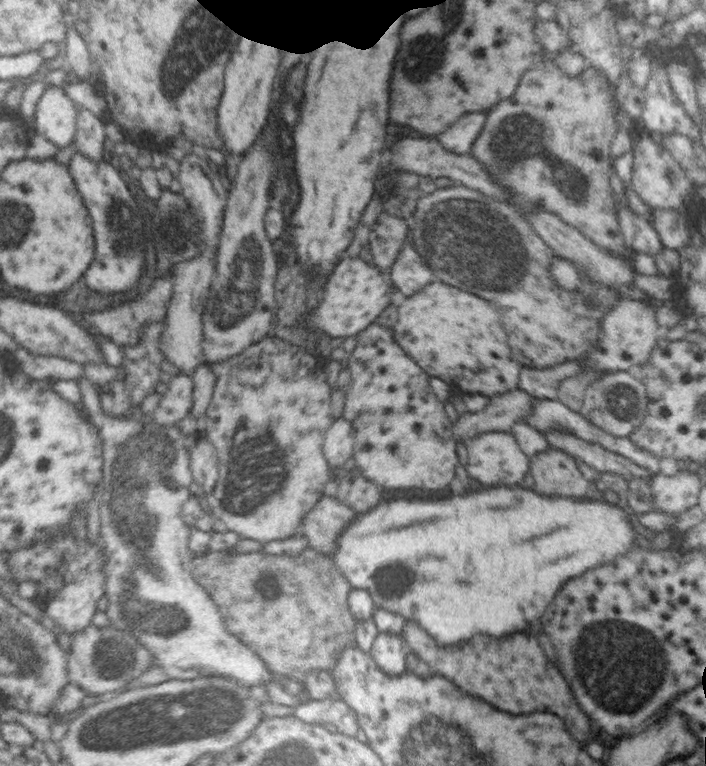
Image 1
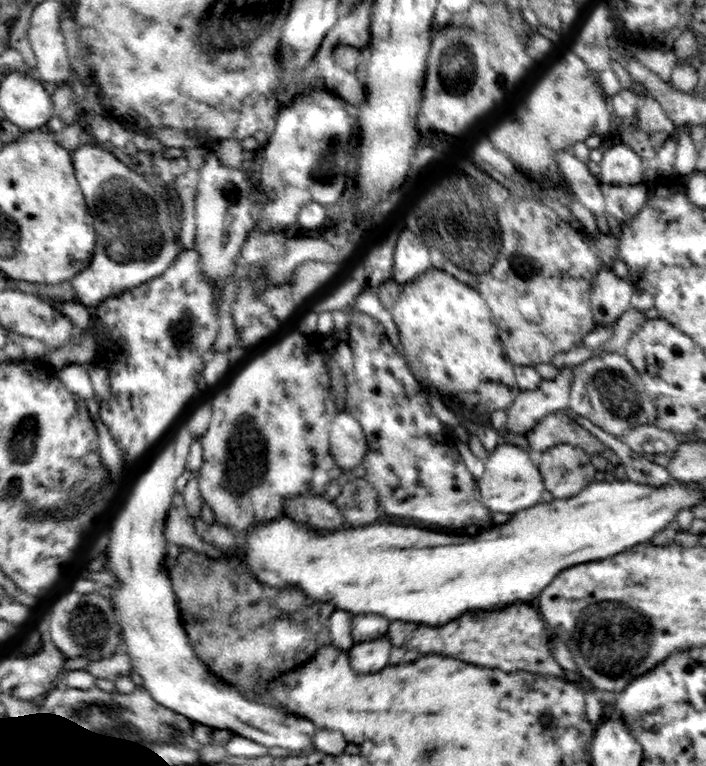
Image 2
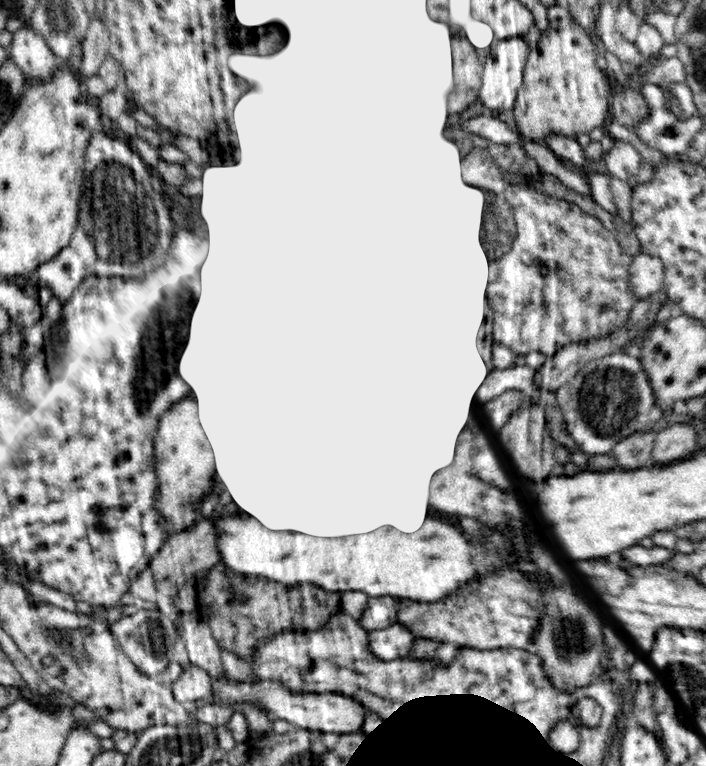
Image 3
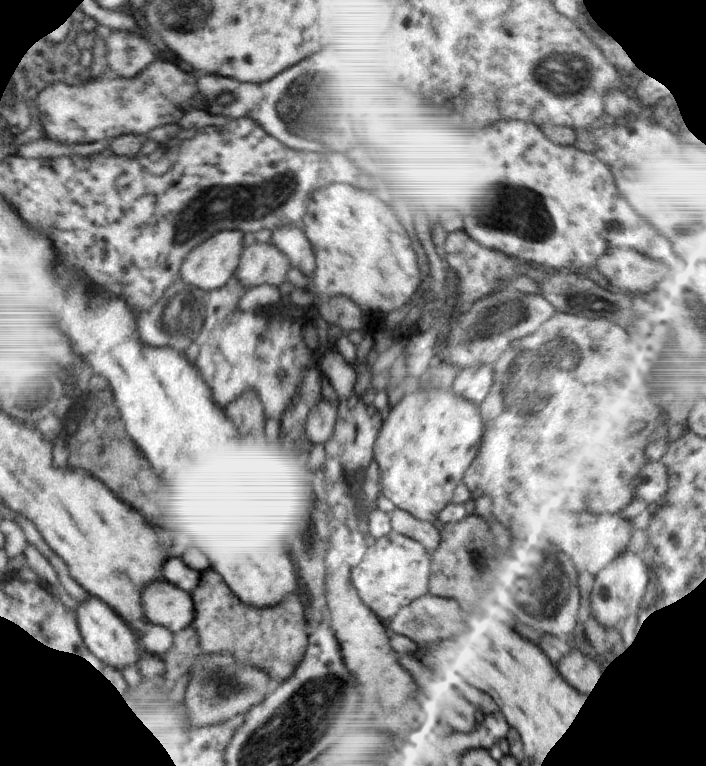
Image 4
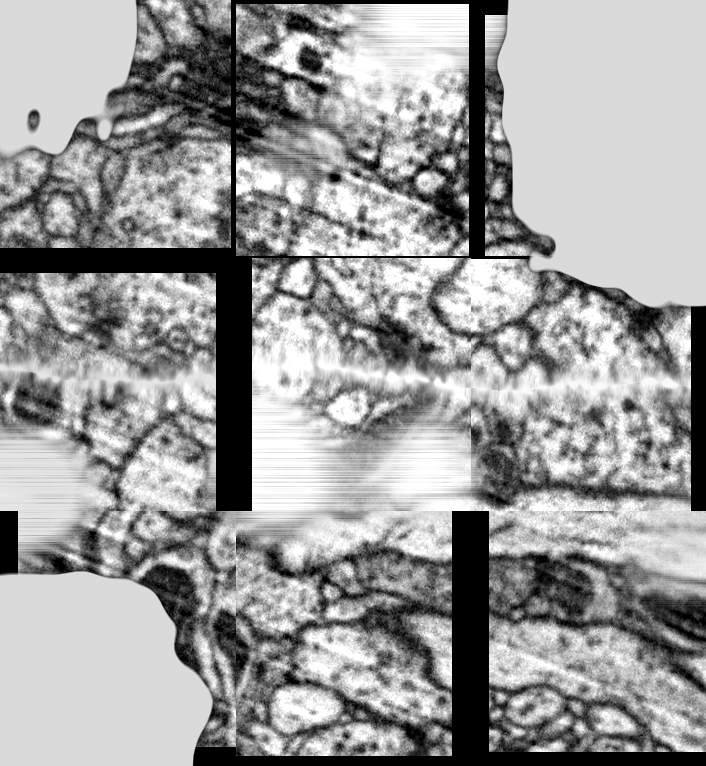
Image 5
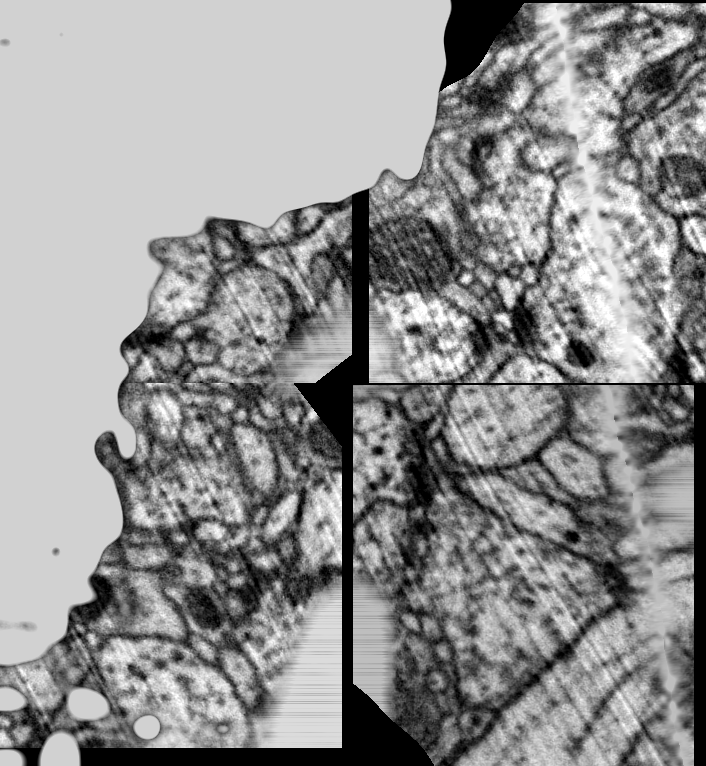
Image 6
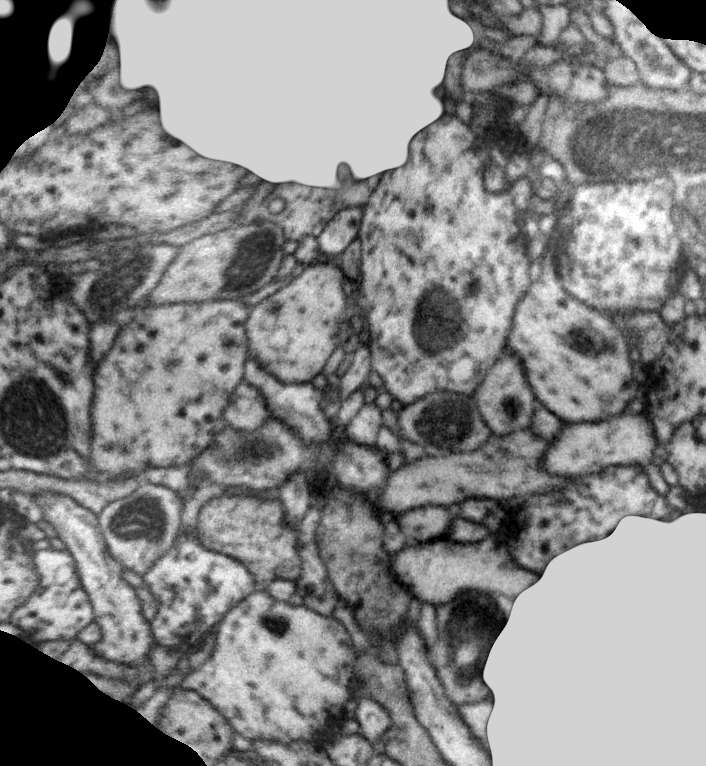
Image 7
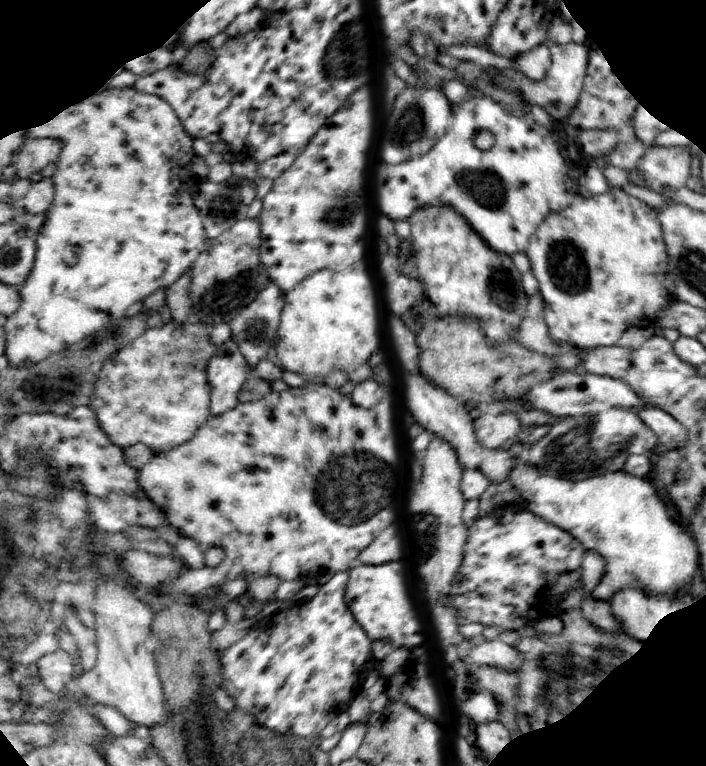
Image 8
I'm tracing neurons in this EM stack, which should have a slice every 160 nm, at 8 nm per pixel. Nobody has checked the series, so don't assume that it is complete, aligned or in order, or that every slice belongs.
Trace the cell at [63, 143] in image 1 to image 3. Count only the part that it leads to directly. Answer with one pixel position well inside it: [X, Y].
[36, 59]

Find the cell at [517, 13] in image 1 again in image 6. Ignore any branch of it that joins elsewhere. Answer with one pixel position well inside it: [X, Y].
[543, 153]

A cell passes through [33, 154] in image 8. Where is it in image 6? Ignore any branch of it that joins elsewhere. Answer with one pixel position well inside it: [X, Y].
[258, 454]

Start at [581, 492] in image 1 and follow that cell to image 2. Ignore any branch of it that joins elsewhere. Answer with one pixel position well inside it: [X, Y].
[566, 471]

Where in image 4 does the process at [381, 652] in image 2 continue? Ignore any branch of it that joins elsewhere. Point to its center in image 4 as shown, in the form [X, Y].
[171, 607]

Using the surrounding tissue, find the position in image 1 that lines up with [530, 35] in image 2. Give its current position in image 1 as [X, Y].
[500, 14]

